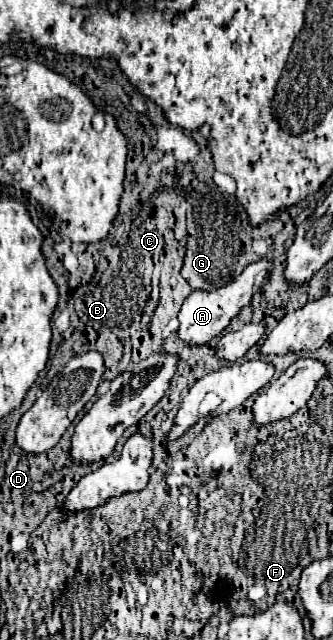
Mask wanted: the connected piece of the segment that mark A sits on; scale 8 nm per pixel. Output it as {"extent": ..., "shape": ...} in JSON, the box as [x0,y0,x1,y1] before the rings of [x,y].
{"extent":[178,259,272,347],"shape":[[[262,259],[262,261],[256,261],[256,263],[250,263],[240,277],[236,277],[230,285],[222,287],[222,289],[216,289],[212,293],[204,293],[204,291],[194,291],[192,295],[186,297],[186,301],[182,303],[180,311],[178,311],[178,321],[180,321],[180,327],[178,327],[178,339],[184,341],[186,345],[192,345],[192,347],[198,347],[198,345],[204,345],[208,341],[212,341],[216,335],[220,335],[232,321],[232,317],[238,315],[238,311],[242,307],[246,307],[252,299],[254,293],[260,291],[260,287],[266,283],[268,279],[268,271],[270,271],[272,263]]]}

